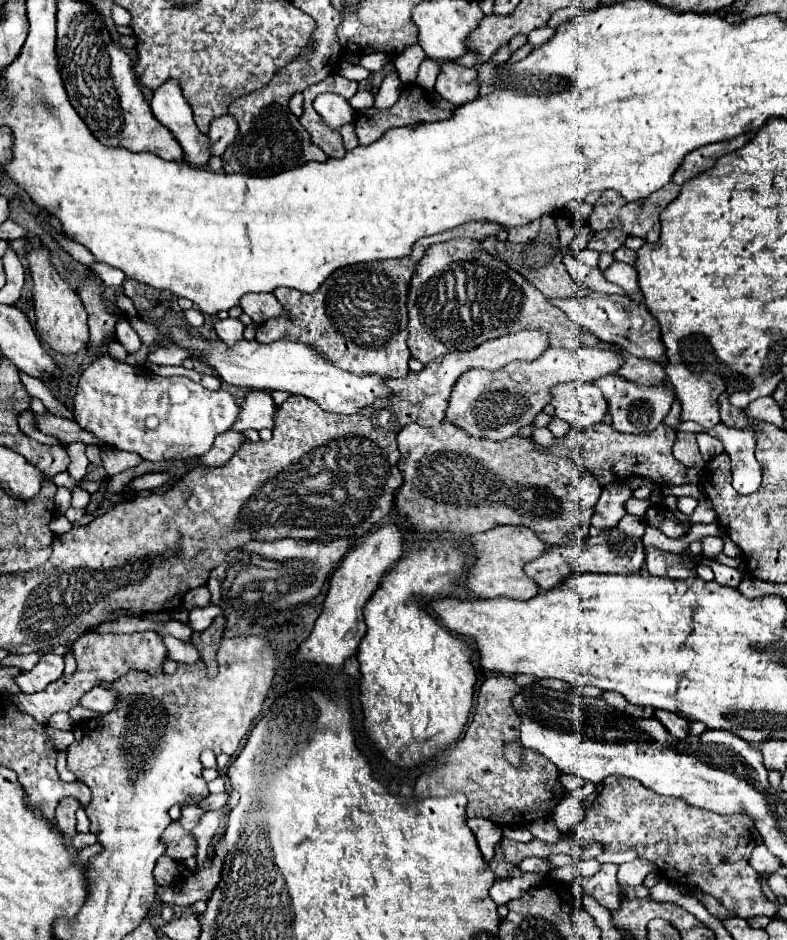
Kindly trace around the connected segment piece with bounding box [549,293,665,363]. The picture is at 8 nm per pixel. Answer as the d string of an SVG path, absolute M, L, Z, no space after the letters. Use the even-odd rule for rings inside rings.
M603 293L575 295L567 299L549 299L549 301L551 305L559 307L569 319L573 319L581 327L597 335L601 341L619 345L631 355L637 355L641 359L655 359L659 363L665 363L665 345L659 335L659 323L643 303L637 303L627 295L603 295Z

